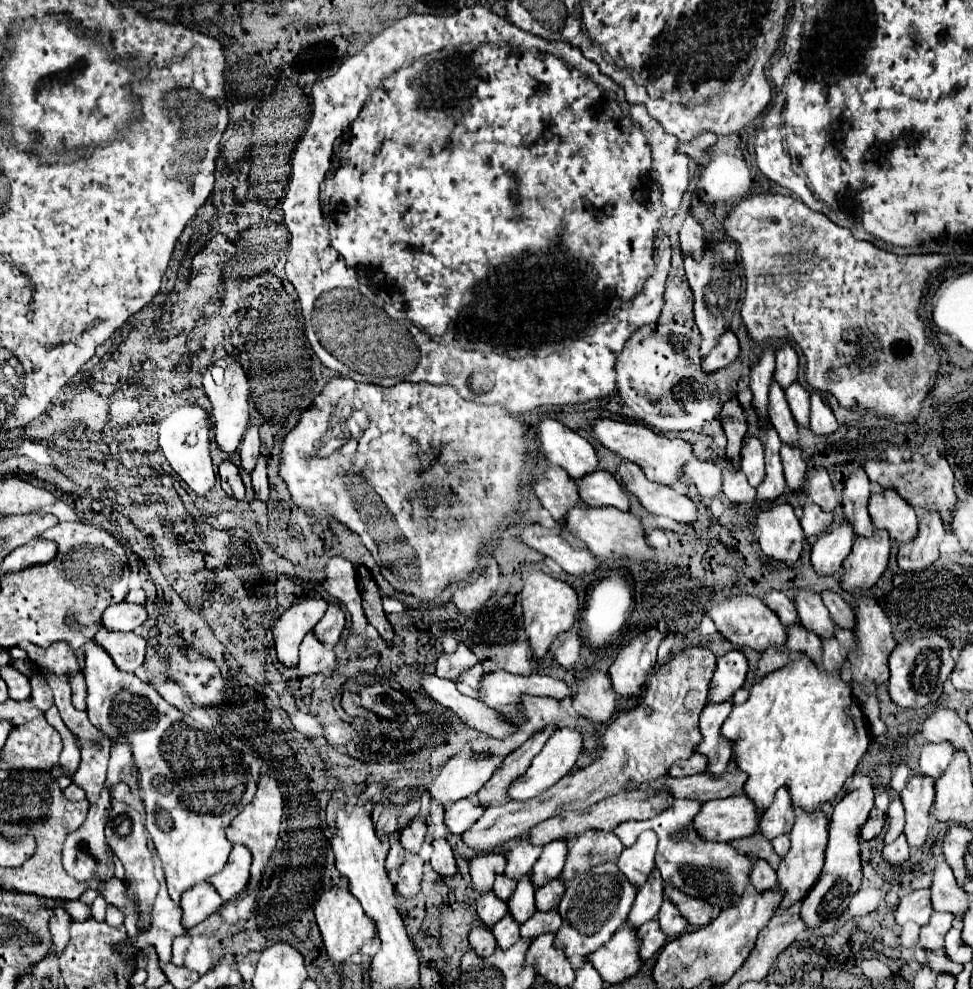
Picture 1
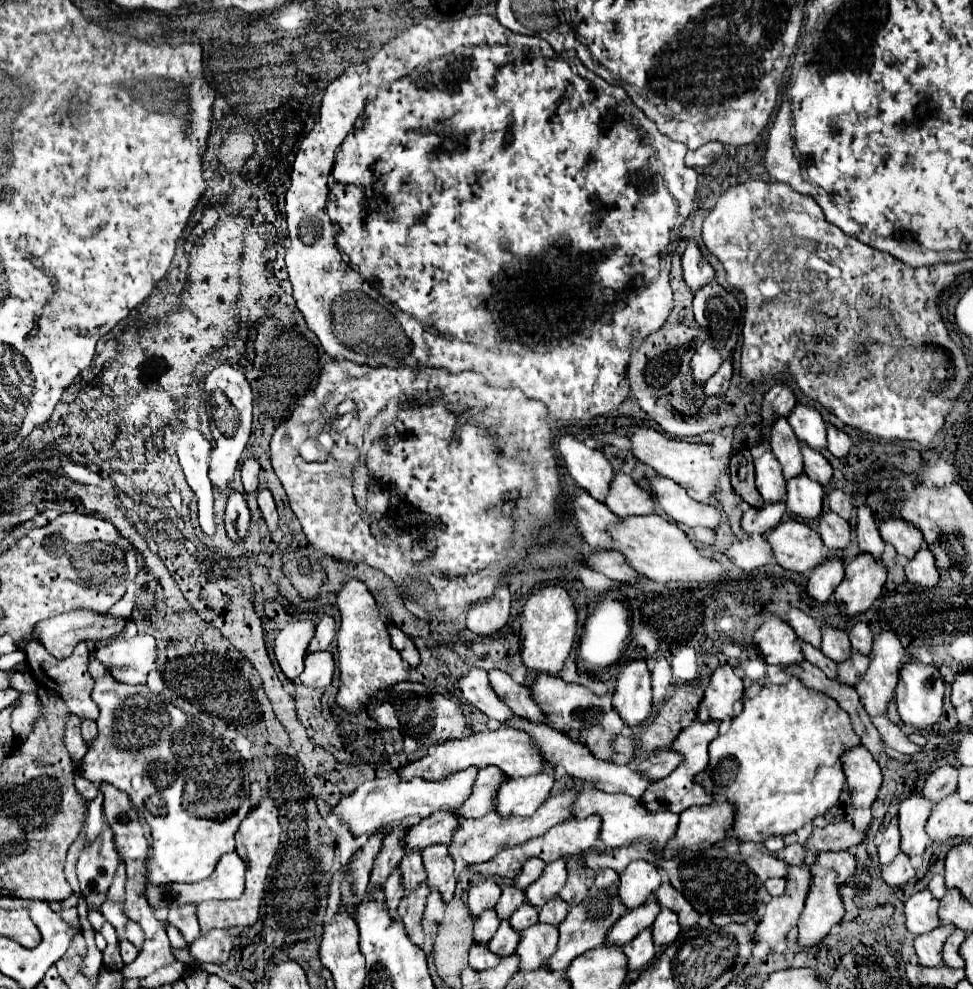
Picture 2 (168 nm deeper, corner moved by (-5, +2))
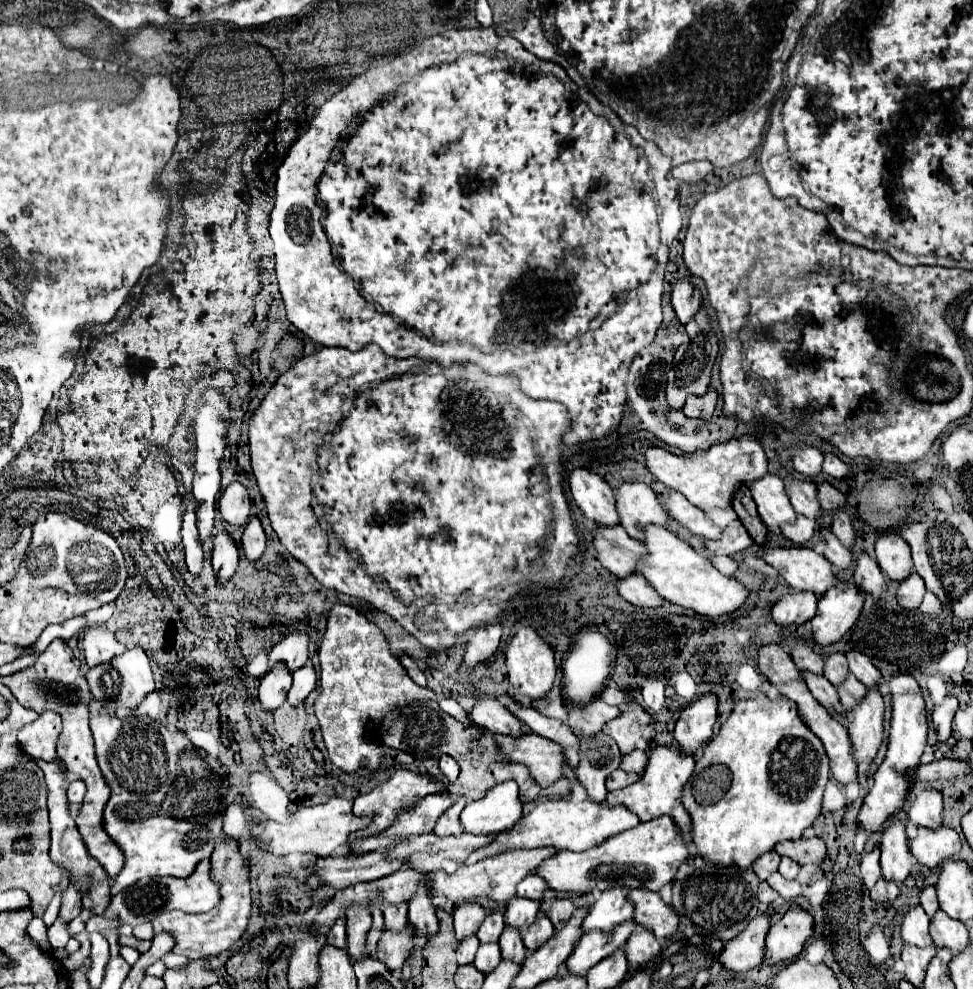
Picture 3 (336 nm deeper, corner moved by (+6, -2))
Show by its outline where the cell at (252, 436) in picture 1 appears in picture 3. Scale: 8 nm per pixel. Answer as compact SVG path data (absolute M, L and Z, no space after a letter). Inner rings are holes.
M232 482L218 498L218 510L222 520L230 526L242 528L250 518L250 498L240 482Z

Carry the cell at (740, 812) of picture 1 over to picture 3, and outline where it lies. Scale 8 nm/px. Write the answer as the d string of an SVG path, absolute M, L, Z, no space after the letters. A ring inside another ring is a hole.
M660 816L656 820L638 824L632 830L616 834L590 850L570 852L558 850L558 854L546 858L534 874L546 880L548 888L556 892L576 892L588 894L592 890L610 890L614 884L626 888L644 888L656 892L664 884L674 880L678 866L688 858L688 848L682 836L674 830L670 816Z

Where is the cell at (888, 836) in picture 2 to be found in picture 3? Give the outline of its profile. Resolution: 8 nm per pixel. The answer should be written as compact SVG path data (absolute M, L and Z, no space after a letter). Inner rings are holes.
M874 848L860 862L860 872L862 872L862 880L864 880L866 888L872 888L880 878L880 862L878 860L880 860L880 850Z

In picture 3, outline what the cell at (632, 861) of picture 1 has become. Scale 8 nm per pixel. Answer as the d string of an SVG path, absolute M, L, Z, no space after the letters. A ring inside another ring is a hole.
M612 888L600 894L592 910L582 922L584 934L600 930L602 934L612 934L614 926L632 920L632 902L626 900L626 888Z

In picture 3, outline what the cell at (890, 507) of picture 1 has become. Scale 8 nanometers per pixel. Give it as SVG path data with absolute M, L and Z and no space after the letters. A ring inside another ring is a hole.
M884 534L876 540L876 560L890 582L902 582L912 574L912 558L906 540L898 534Z

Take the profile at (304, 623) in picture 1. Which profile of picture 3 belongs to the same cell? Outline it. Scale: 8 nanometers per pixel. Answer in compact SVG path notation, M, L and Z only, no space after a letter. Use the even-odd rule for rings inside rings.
M276 666L276 670L268 672L258 686L258 700L264 710L272 712L286 702L286 692L290 690L292 678L284 666Z

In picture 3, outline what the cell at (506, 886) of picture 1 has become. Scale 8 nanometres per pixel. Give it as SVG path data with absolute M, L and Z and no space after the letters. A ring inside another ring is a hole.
M492 912L486 916L486 920L482 922L480 930L476 932L476 938L480 940L480 944L486 944L486 942L496 942L500 938L504 930L504 916L502 912Z

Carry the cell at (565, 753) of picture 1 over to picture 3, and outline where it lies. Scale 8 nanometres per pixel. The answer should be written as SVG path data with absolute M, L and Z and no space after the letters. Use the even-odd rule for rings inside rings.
M508 780L492 788L482 800L470 800L460 814L464 832L496 834L510 830L522 818L522 802L516 782Z

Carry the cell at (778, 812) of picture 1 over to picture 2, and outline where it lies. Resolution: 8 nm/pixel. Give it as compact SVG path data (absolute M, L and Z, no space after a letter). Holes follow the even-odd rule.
M789 834L789 836L769 836L769 838L765 840L765 848L767 848L769 852L777 854L777 852L781 852L783 846L787 846L789 842L795 842L795 834Z

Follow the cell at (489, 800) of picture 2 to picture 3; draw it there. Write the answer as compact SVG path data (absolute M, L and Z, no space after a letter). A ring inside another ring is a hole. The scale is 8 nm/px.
M458 798L456 800L456 806L452 806L450 810L446 810L438 822L436 822L436 828L434 828L434 834L438 836L456 836L462 832L462 826L460 826L460 810L466 806L466 800L464 798Z

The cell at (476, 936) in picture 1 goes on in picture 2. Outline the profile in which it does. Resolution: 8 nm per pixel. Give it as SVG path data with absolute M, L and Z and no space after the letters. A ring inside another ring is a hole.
M473 944L471 950L469 950L469 964L475 970L485 970L485 968L497 966L499 960L501 958L497 954L493 954L485 944Z

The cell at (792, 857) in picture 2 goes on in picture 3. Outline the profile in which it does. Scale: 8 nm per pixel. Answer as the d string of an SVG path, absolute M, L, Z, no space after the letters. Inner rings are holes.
M782 858L778 872L780 872L784 878L788 878L788 880L796 880L796 876L798 876L798 872L800 872L800 866L798 866L796 862L792 862L790 858Z

